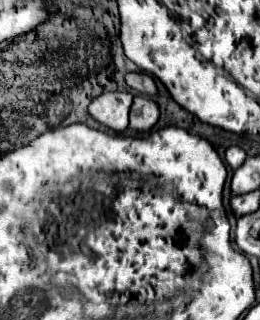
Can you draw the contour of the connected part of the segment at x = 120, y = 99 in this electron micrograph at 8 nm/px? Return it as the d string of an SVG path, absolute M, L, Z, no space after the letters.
M114 90L114 92L104 92L98 98L94 98L88 106L88 112L104 126L122 132L128 128L128 114L130 114L130 106L132 106L132 92L122 92L122 90Z

